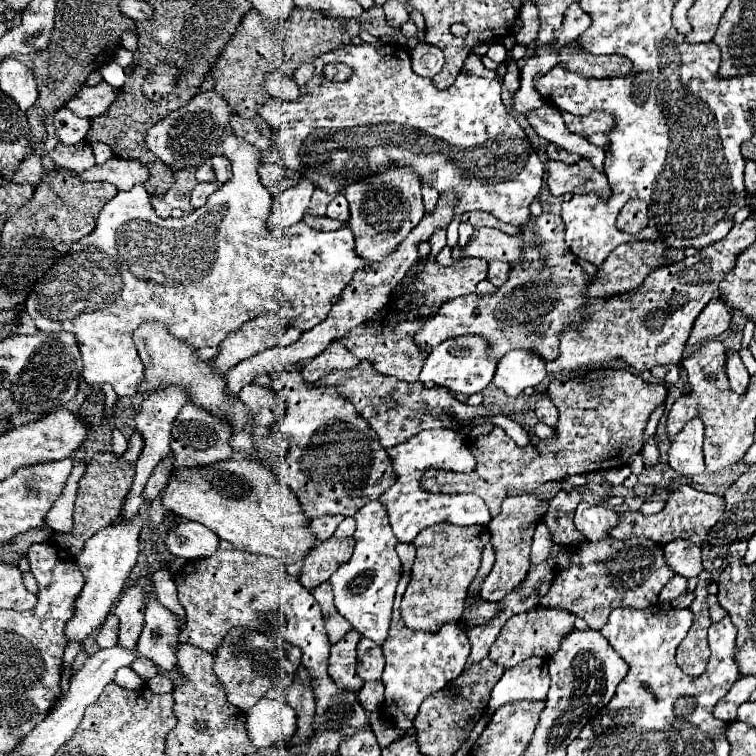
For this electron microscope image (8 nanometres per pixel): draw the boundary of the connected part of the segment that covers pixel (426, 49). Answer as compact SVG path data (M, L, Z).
M418 43L410 51L410 57L414 61L414 71L420 77L430 77L432 79L444 65L444 53L438 47L428 45L428 43Z

